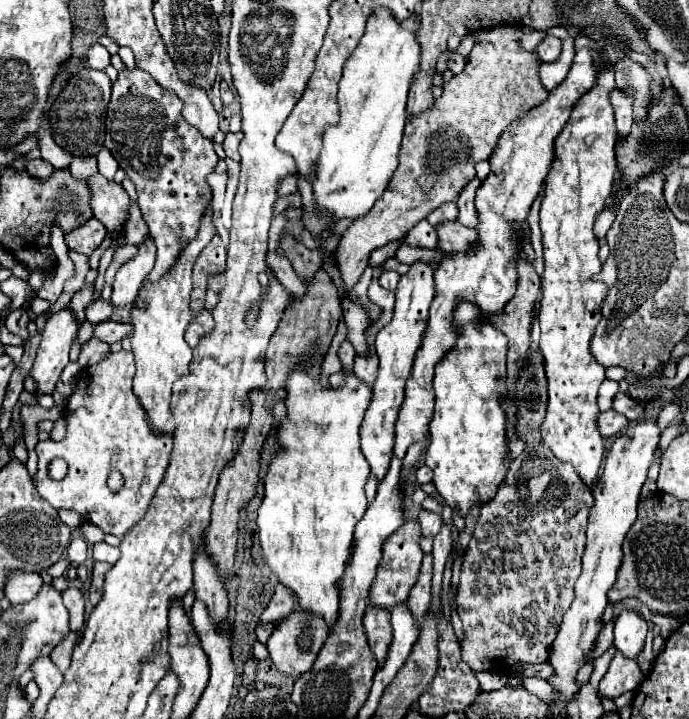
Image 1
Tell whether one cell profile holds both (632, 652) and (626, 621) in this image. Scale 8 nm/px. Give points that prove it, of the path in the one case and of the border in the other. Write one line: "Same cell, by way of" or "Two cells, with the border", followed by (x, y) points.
Same cell, by way of (632, 637)

